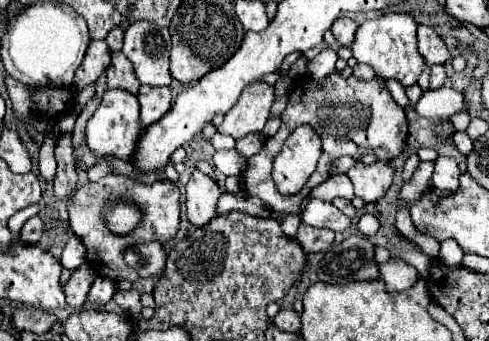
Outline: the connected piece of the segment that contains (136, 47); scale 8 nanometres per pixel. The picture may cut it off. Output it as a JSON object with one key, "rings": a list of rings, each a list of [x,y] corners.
{"rings":[[[134,22],[124,36],[122,52],[134,64],[140,84],[170,86],[170,32],[150,22]]]}

